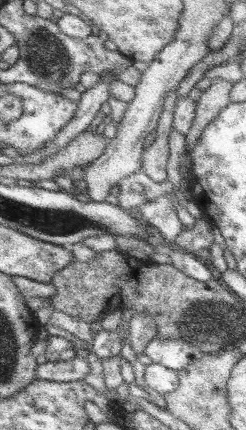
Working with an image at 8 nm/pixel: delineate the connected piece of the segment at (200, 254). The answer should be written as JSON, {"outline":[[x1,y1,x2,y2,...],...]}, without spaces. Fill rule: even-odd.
{"outline":[[202,218,187,231,182,229,172,246,206,262,210,257,210,248,214,240,211,224]]}

